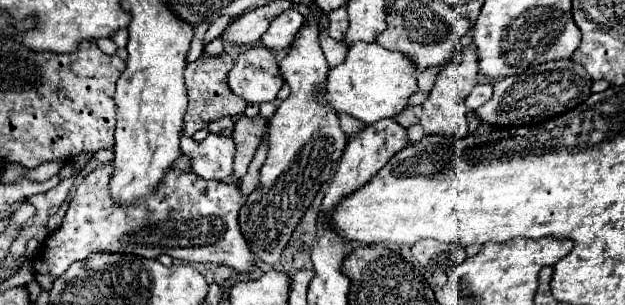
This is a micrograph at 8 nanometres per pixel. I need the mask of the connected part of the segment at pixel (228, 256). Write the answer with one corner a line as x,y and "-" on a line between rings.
100,165
80,181
62,227
54,231
34,255
34,275
42,289
50,289
52,281
62,275
72,261
88,259
92,251
134,253
148,259
166,253
172,259
190,263
226,265
242,275
254,271
254,255
238,227
238,211
244,205
238,185
204,181
194,173
170,169
154,195
144,197
136,205
118,207
110,201
110,175
112,165

